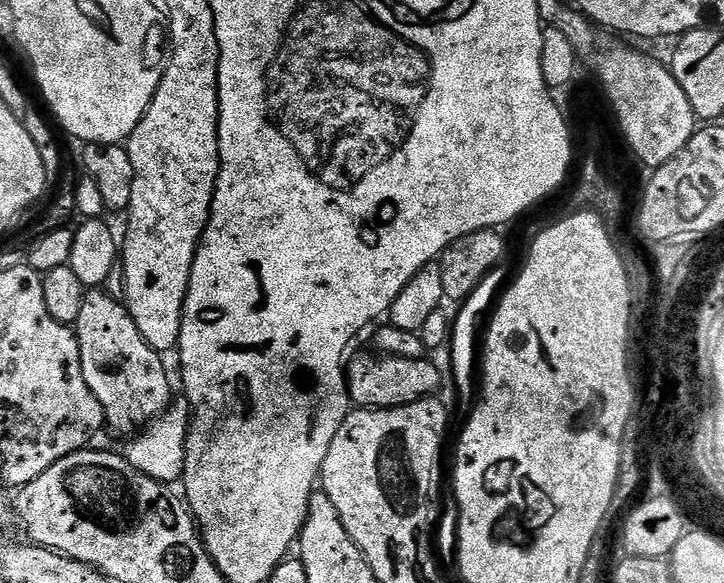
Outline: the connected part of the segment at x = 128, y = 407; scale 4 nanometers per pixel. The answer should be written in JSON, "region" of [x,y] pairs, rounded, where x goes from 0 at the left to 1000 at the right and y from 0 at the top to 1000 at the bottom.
{"region":[[[144,497],[123,499],[113,518],[102,568],[110,588],[119,662],[124,662],[130,683],[135,683],[151,736],[182,744],[225,714],[240,684],[238,659],[227,633],[228,612],[200,587],[167,516],[149,508]]]}

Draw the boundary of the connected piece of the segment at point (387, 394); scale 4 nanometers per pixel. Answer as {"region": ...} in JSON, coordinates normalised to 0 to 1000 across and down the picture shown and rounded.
{"region":[[[492,611],[478,624],[481,678],[488,695],[499,700],[548,700],[604,678],[608,638],[590,624],[590,616],[554,617],[550,611]]]}

